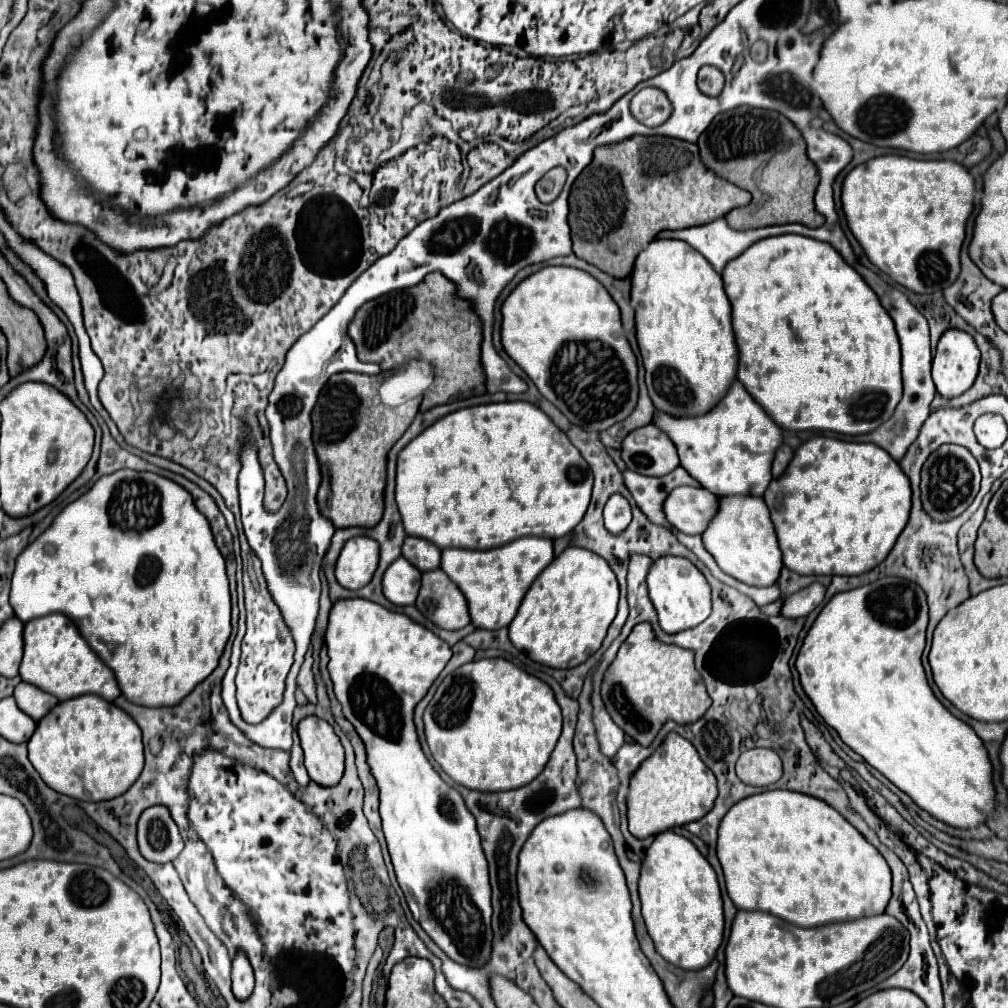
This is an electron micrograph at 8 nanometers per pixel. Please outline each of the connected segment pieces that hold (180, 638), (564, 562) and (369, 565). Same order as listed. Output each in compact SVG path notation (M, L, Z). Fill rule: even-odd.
M120 469L112 475L100 477L92 489L88 489L84 495L80 495L76 501L66 505L52 525L36 537L16 559L16 569L12 577L12 591L10 591L10 605L16 613L16 617L24 623L36 617L44 617L50 613L62 613L66 617L72 617L76 627L80 629L82 637L88 641L92 651L114 671L120 691L126 695L128 701L136 705L146 705L146 707L168 707L174 703L180 703L200 681L204 681L218 665L218 659L224 651L224 645L230 637L230 591L228 591L228 577L226 577L226 567L224 567L224 557L220 555L212 529L208 527L208 521L200 511L194 507L192 495L184 491L178 483L172 479L166 479L156 473L148 471L128 471Z
M568 547L560 557L556 557L532 583L528 593L522 599L522 605L510 623L510 639L516 649L526 651L528 657L546 667L576 667L576 663L584 663L590 655L594 655L606 631L616 617L618 611L618 581L614 571L608 567L600 555L592 551L584 551L578 547Z
M360 535L348 539L338 561L336 579L346 589L360 589L370 583L380 561L380 545L376 539Z

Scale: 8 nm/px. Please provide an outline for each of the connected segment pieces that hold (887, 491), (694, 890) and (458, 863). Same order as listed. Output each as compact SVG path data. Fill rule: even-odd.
M812 437L796 449L788 469L770 483L764 501L772 513L784 567L798 569L800 575L862 575L888 557L904 531L912 509L912 489L900 465L874 443Z
M672 831L656 835L642 861L640 901L648 935L668 963L686 971L700 971L714 961L724 939L722 895L712 865L692 841Z
M354 597L332 603L326 629L326 649L334 693L342 703L346 719L356 727L366 745L368 765L380 787L382 831L390 845L392 865L406 903L414 919L452 961L476 969L484 967L492 957L492 891L476 821L466 809L460 793L448 787L424 757L412 721L416 703L426 695L450 661L450 645L410 617L394 613L374 601Z

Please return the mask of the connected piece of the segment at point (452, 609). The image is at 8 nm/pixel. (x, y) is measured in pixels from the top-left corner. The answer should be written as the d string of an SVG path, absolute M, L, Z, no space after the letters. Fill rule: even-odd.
M442 569L422 573L422 589L416 607L440 629L456 631L470 623L468 603L462 591L444 575Z

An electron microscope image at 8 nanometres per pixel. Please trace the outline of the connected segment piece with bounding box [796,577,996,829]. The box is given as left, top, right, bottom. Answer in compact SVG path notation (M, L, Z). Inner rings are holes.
M884 577L858 589L836 593L808 631L796 659L796 669L806 695L822 719L834 727L842 741L862 755L870 767L878 769L934 819L950 827L974 829L986 825L996 809L992 763L982 739L974 733L974 729L956 719L934 697L926 681L920 659L926 645L926 625L926 595L912 581Z

